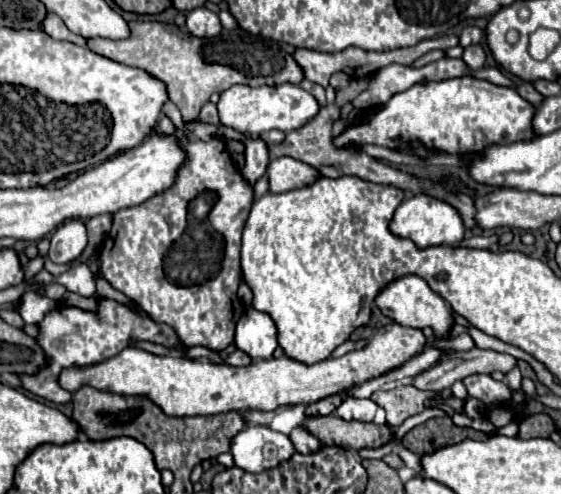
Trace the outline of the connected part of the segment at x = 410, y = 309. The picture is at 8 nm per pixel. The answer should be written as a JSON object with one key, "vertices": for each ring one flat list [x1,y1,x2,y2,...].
{"vertices":[[405,275,403,279,397,279,395,283,387,285,379,293,375,303,389,319,393,319,399,325,405,325,405,327,431,327,435,339,449,339,451,329,455,325,453,311,445,303,445,299,441,295,437,295,435,291,431,291,431,287,417,275]]}

